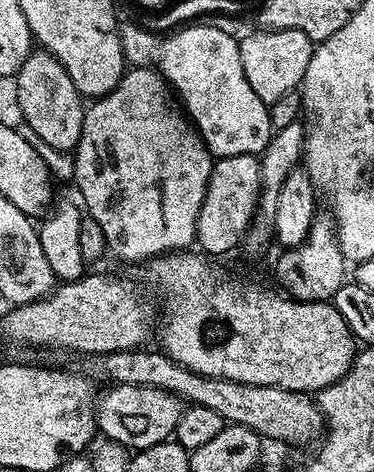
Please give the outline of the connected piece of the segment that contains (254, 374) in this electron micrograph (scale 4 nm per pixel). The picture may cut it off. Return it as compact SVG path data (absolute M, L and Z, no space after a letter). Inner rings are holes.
M194 250L155 256L149 264L150 280L166 299L160 348L180 366L208 378L224 378L232 382L272 386L307 394L317 394L323 388L332 386L344 378L352 366L356 355L356 339L350 332L348 322L341 317L333 303L295 300L277 291L269 292L266 288L245 284L242 280L230 280L229 274L221 272L213 259Z

